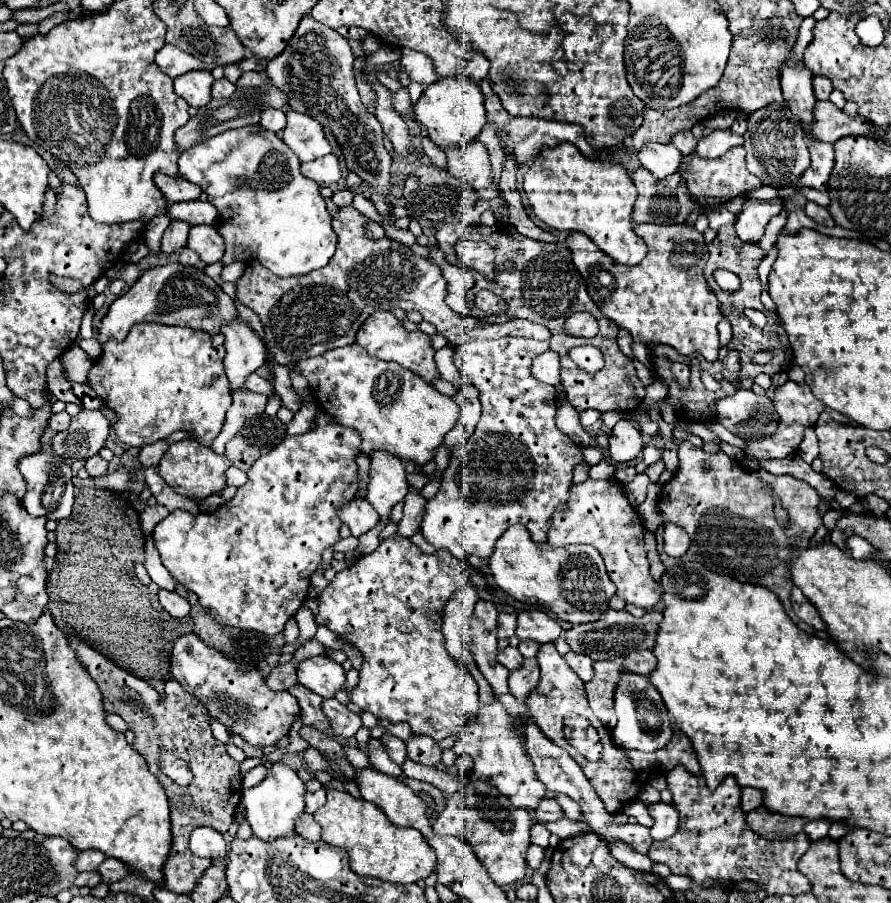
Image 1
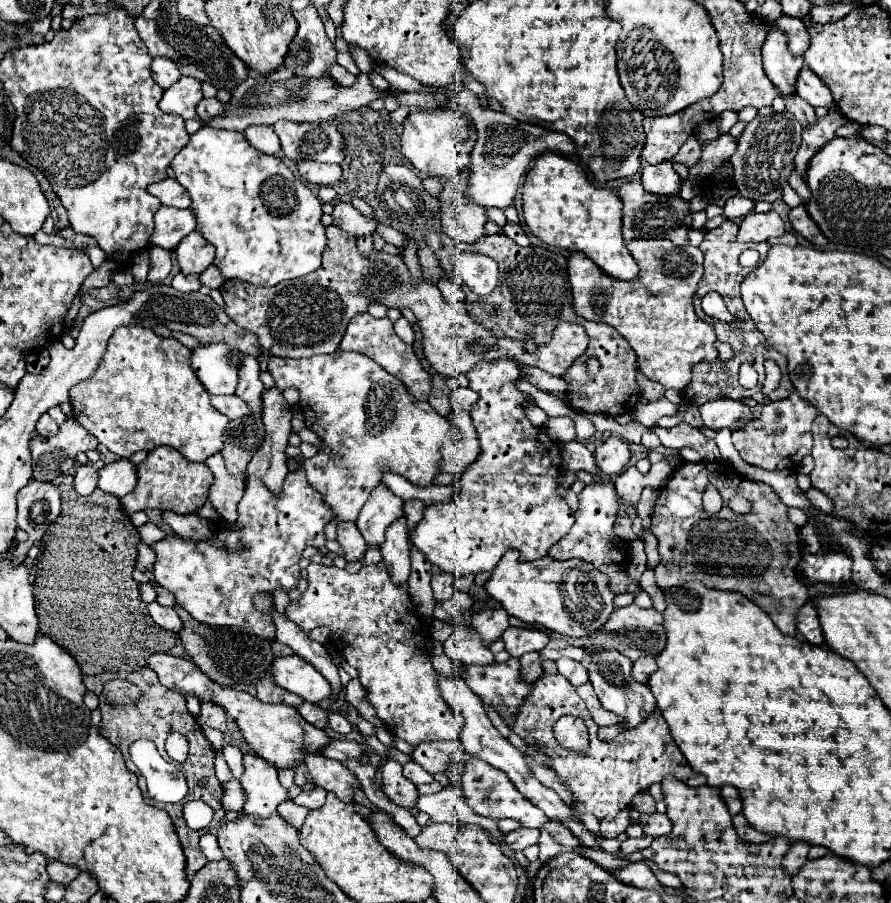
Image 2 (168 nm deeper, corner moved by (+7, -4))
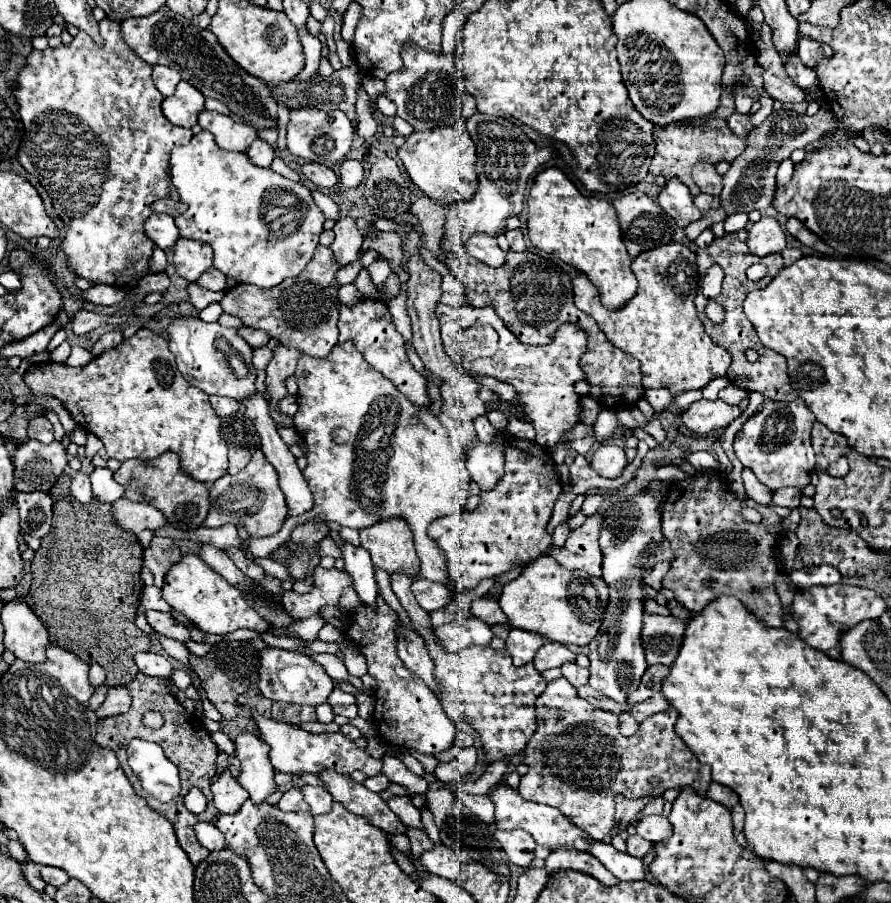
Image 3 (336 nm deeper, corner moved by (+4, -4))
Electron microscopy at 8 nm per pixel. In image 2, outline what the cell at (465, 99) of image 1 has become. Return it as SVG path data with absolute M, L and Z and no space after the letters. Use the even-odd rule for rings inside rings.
M449 108L415 110L403 122L401 152L417 170L439 178L453 178L469 166L469 154L475 146L475 140L477 132L473 132L473 122L463 112Z

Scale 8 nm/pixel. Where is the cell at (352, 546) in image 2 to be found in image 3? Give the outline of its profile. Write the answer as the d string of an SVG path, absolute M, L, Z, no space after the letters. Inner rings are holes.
M342 544L342 558L346 564L346 572L352 576L354 582L354 590L360 596L360 600L374 608L376 598L378 598L378 588L376 588L376 580L374 580L374 564L368 556L368 552L364 548L356 548L350 544Z

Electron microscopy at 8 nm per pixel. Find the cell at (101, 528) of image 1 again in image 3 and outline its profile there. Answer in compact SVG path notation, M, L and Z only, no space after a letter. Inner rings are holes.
M64 472L48 494L54 500L52 532L48 532L48 536L40 540L40 548L34 552L34 560L32 560L34 580L26 594L26 602L30 604L32 612L40 618L40 622L48 628L52 644L66 648L68 652L80 656L88 664L98 662L106 670L104 684L108 688L126 686L138 674L138 668L134 664L134 654L148 652L150 648L150 636L134 626L134 618L138 612L138 596L142 594L144 588L144 582L140 578L142 546L138 544L138 538L134 534L118 528L112 522L108 504L102 504L98 500L92 500L90 504L80 504L70 494L70 474ZM92 546L102 548L100 558L90 558L84 552L86 548Z

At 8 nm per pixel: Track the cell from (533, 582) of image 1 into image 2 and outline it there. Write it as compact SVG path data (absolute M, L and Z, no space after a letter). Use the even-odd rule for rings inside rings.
M509 550L497 562L497 568L491 570L491 578L485 582L485 590L495 600L501 602L501 606L507 610L507 614L517 616L535 628L543 628L543 630L557 632L557 634L571 636L571 638L581 638L581 636L587 636L593 630L601 628L607 622L609 614L615 610L613 608L615 594L609 590L607 576L585 560L559 560L557 562L557 560L551 560L549 556L543 556L533 562L521 562L519 552Z

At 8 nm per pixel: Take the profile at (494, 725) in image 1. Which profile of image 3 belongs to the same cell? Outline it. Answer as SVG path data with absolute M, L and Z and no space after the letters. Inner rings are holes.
M496 784L488 796L492 798L494 806L496 806L496 826L498 830L514 830L514 828L522 828L526 830L536 844L546 846L550 852L556 848L574 848L580 852L588 852L588 840L590 836L576 828L564 814L560 814L556 808L546 806L546 804L536 804L536 802L526 802L516 790L510 790L506 784Z

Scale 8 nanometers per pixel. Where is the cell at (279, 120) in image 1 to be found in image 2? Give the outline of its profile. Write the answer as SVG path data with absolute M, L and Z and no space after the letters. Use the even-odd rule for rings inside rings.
M257 124L257 126L249 126L245 132L245 138L259 150L265 154L277 154L279 152L279 138L273 132L271 126L265 124Z

